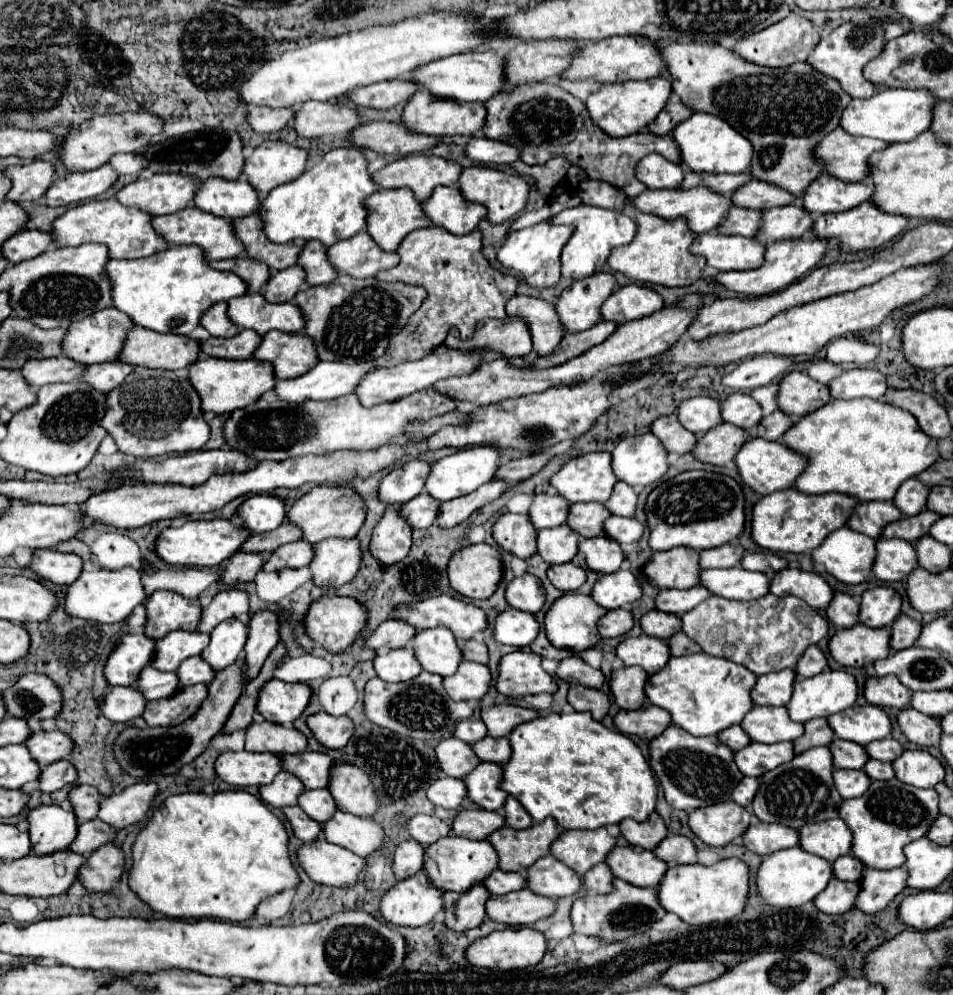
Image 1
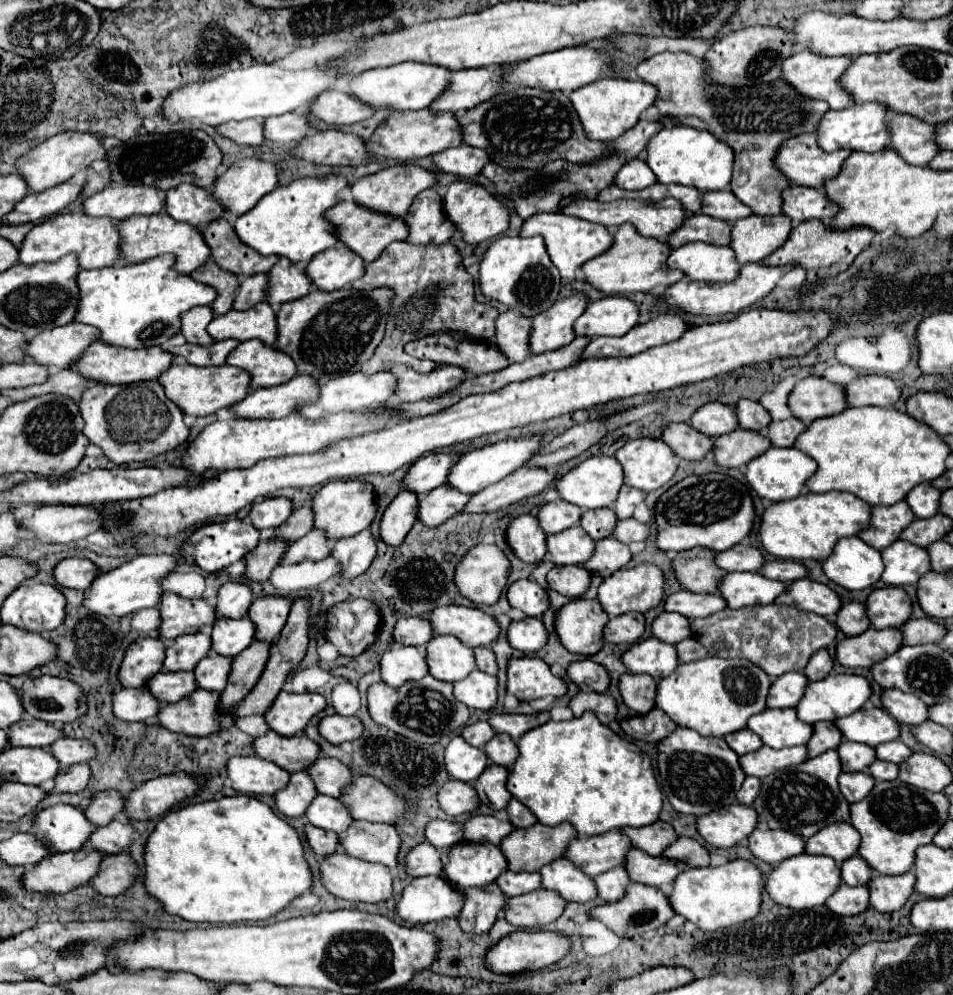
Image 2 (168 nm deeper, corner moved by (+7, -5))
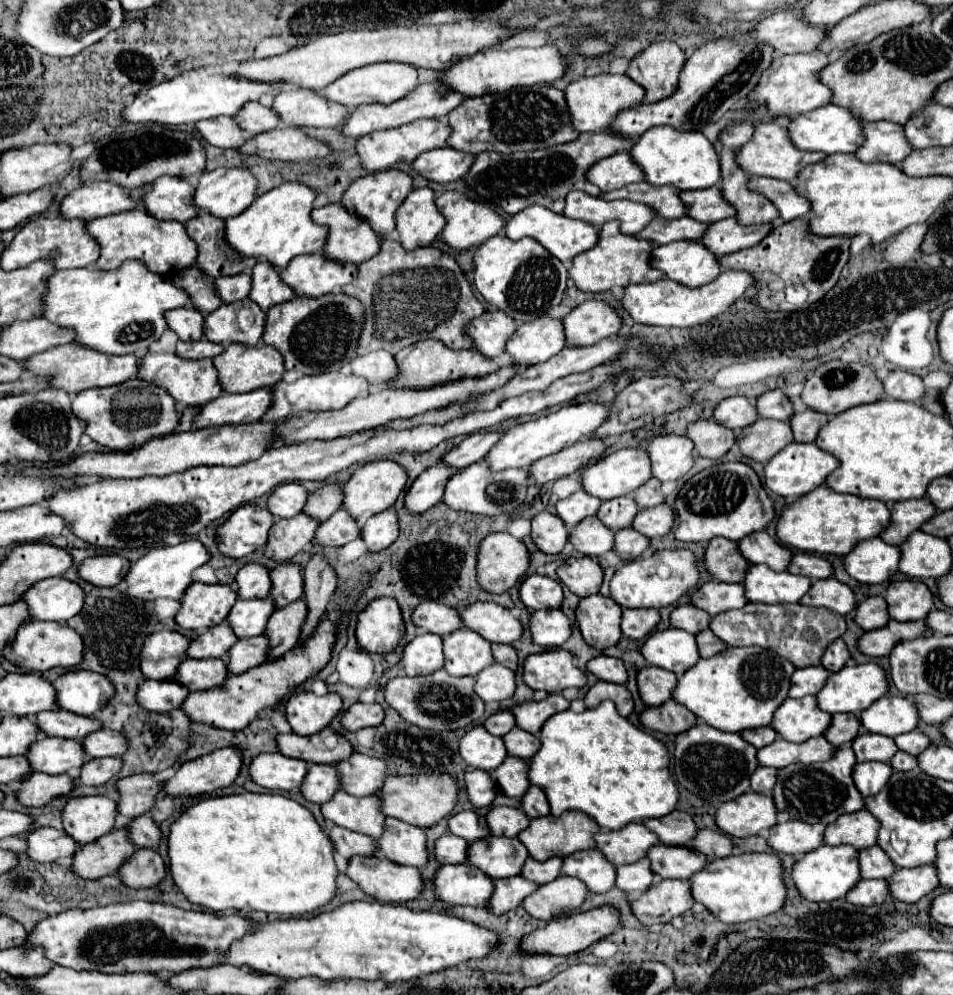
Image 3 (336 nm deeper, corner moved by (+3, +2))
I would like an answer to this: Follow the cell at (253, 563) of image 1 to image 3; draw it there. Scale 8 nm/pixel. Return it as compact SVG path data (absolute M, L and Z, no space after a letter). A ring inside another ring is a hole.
M300 512L294 518L278 518L272 526L268 546L274 550L274 560L286 562L298 554L316 534L322 522Z

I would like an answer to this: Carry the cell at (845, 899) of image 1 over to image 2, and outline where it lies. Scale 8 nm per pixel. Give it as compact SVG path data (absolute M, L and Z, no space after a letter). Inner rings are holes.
M840 885L838 891L826 899L826 907L836 915L858 915L868 909L868 887Z

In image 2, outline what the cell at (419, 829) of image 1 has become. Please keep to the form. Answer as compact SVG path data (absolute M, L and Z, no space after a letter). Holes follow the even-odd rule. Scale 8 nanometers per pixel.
M434 819L426 825L424 829L424 837L428 843L432 843L438 851L446 851L448 847L454 847L456 843L464 841L462 837L462 827L450 821L440 821Z

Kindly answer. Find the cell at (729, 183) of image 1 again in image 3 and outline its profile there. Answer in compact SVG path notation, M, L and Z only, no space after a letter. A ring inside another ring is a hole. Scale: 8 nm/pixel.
M638 182L638 184L630 184L626 188L614 190L614 192L606 194L604 198L608 198L608 200L616 200L616 198L638 200L638 202L650 206L662 218L682 218L684 216L684 204L680 204L678 194L680 192L676 192L676 188L672 188L672 186L648 188L648 184ZM634 190L636 190L636 194L632 194Z

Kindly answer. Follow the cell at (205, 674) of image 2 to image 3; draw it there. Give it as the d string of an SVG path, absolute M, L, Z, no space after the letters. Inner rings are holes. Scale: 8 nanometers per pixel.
M264 634L256 638L242 638L226 656L228 668L232 668L232 674L240 674L254 666L260 666L268 660L268 648L268 638Z

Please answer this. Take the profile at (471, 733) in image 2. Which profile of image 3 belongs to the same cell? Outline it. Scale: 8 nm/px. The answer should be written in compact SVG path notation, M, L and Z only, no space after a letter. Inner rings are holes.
M500 710L500 712L496 712L494 716L490 716L486 722L484 722L484 726L488 728L488 732L492 732L494 736L504 736L504 734L508 734L514 726L516 726L516 718L514 718L514 714L510 712L510 710Z

